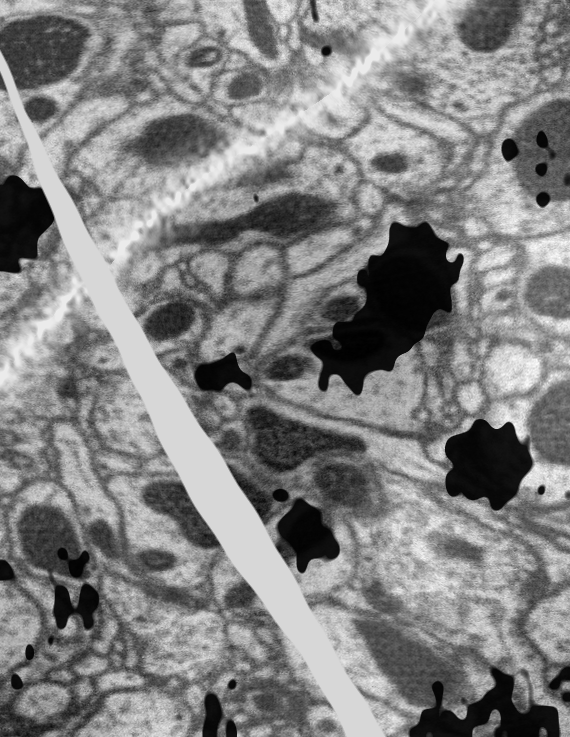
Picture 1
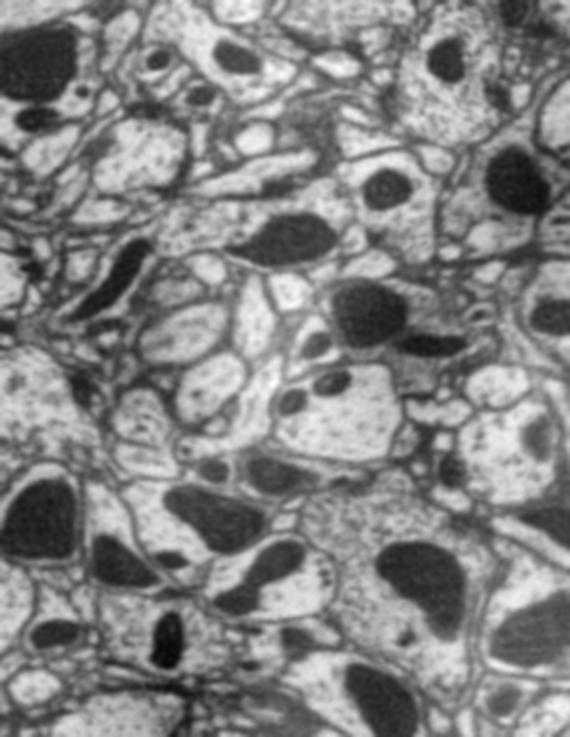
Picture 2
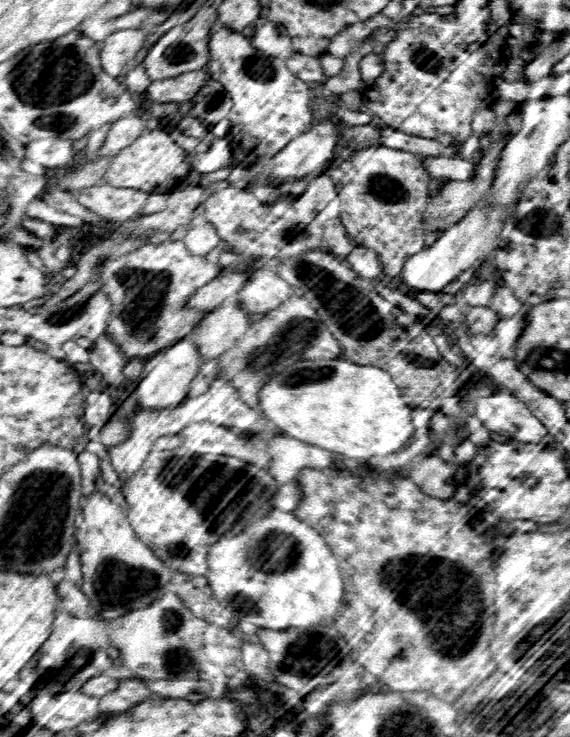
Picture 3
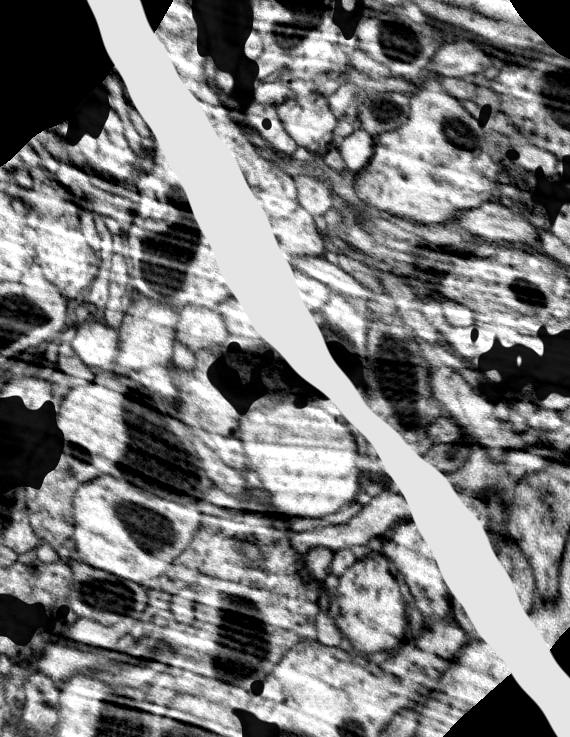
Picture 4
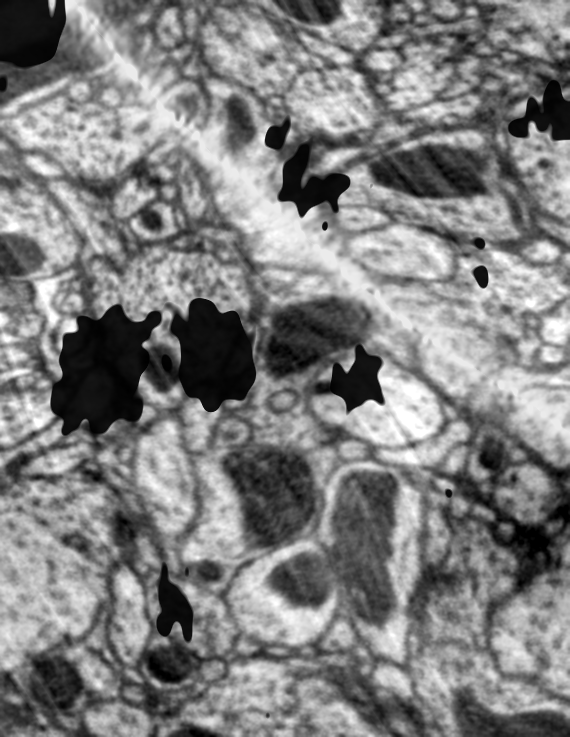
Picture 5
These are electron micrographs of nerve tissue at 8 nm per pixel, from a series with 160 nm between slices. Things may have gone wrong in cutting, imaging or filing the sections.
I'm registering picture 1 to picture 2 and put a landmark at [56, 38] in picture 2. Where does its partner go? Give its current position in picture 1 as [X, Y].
[60, 36]

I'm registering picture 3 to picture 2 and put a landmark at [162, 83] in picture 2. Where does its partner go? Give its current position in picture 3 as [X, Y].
[184, 79]

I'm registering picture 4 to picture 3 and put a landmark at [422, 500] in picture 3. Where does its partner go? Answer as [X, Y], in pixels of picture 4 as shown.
[298, 560]

